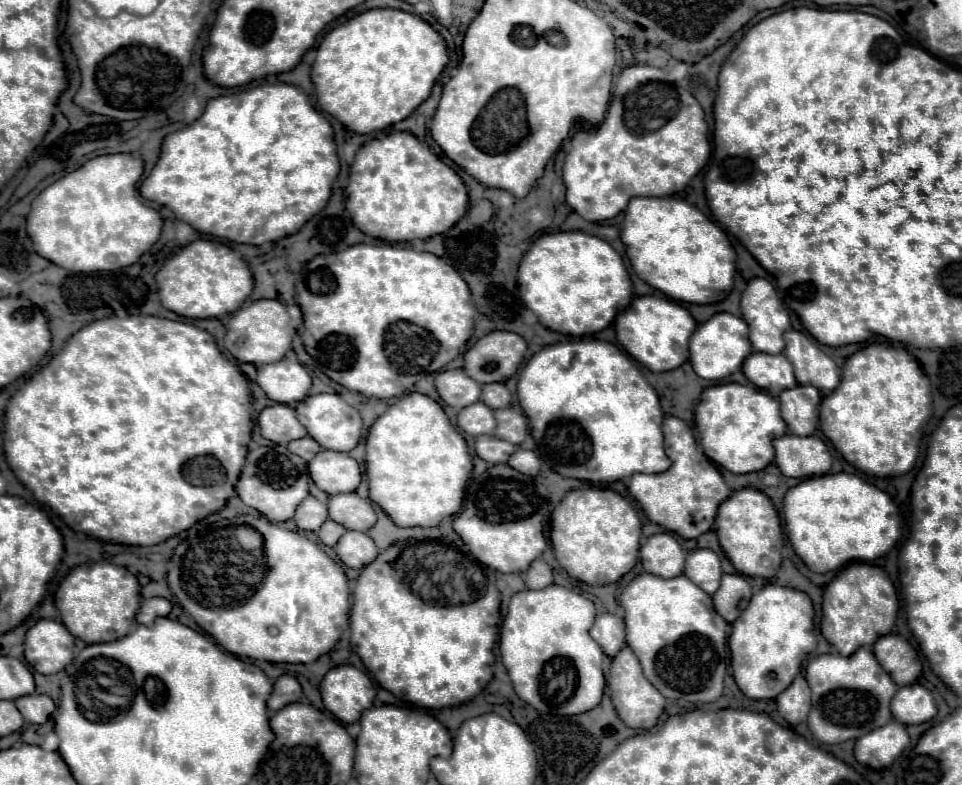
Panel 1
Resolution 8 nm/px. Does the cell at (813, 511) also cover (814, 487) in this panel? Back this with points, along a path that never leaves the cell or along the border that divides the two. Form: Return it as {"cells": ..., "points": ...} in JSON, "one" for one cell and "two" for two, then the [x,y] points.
{"cells":"one","points":[[814,498]]}

